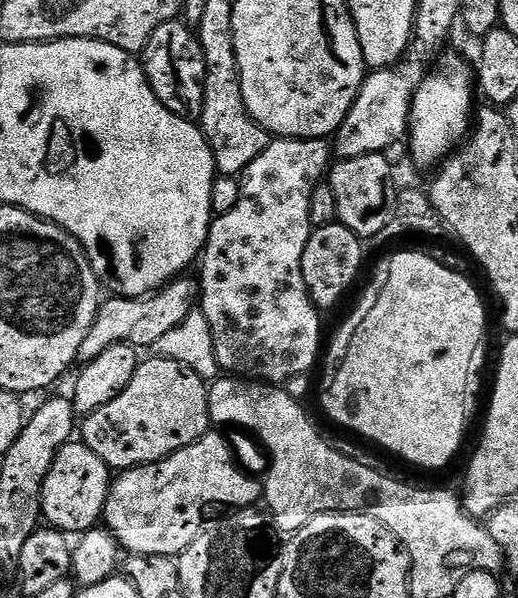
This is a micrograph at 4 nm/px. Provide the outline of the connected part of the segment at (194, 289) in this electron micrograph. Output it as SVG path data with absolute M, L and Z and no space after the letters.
M180 277L158 291L137 299L114 297L108 303L106 300L100 306L85 341L81 341L78 362L84 364L93 361L93 357L101 357L105 349L115 347L118 343L126 343L136 349L150 349L153 341L165 337L169 329L181 325L181 321L185 321L185 317L189 317L189 313L196 310L201 299L201 283L198 278L187 278Z

